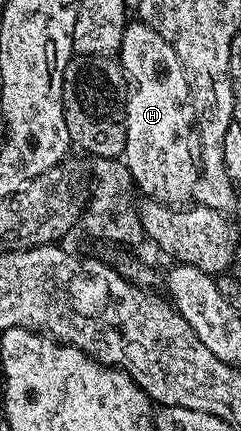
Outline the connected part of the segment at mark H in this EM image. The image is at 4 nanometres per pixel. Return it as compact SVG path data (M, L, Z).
M142 21L128 22L117 58L123 65L124 75L130 80L127 100L127 144L123 155L132 181L148 199L168 205L190 204L199 180L200 164L193 154L193 119L189 114L187 74L183 71L181 61L173 45Z

